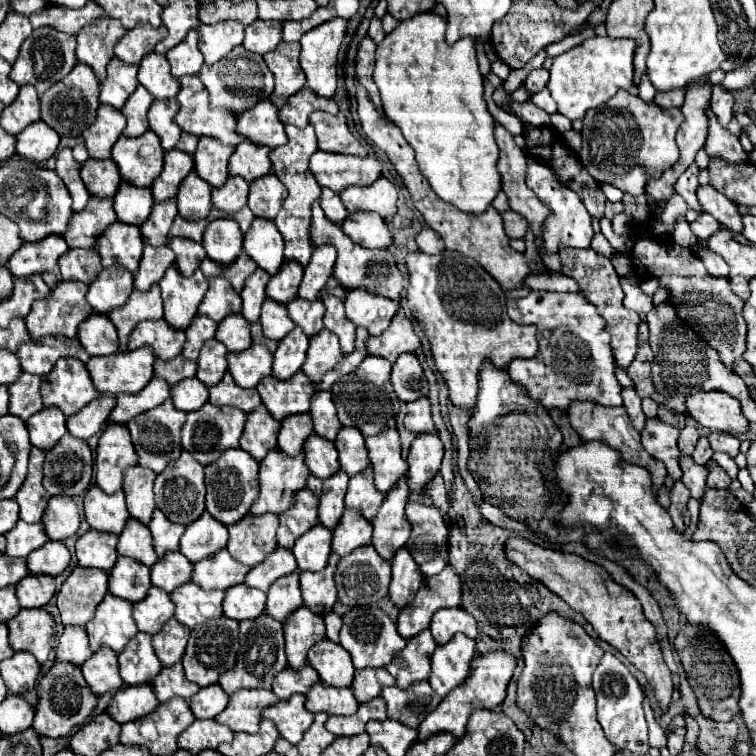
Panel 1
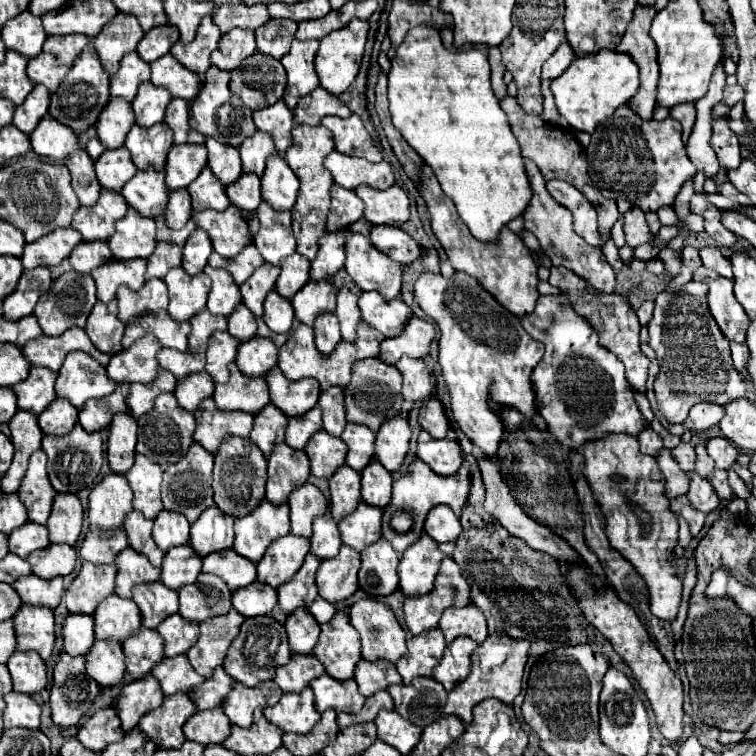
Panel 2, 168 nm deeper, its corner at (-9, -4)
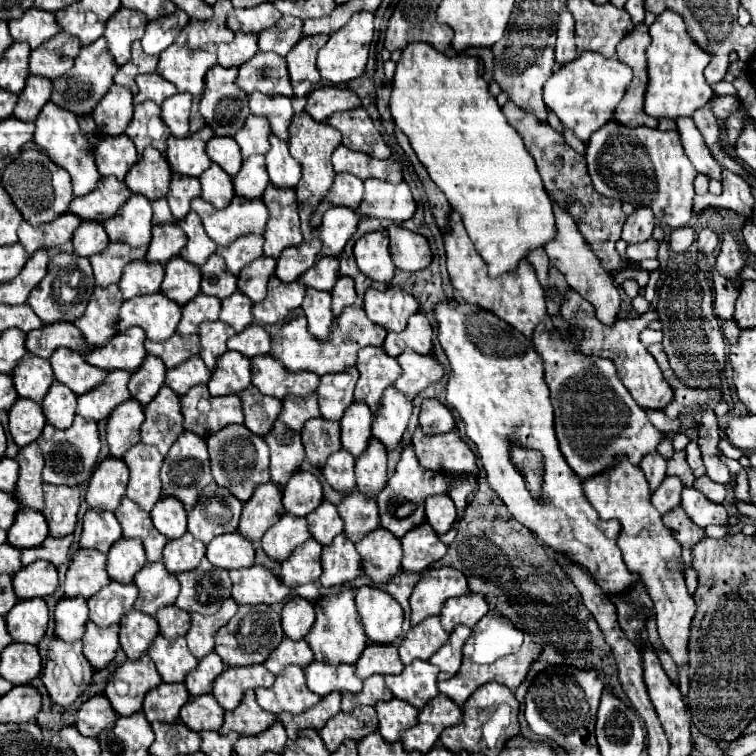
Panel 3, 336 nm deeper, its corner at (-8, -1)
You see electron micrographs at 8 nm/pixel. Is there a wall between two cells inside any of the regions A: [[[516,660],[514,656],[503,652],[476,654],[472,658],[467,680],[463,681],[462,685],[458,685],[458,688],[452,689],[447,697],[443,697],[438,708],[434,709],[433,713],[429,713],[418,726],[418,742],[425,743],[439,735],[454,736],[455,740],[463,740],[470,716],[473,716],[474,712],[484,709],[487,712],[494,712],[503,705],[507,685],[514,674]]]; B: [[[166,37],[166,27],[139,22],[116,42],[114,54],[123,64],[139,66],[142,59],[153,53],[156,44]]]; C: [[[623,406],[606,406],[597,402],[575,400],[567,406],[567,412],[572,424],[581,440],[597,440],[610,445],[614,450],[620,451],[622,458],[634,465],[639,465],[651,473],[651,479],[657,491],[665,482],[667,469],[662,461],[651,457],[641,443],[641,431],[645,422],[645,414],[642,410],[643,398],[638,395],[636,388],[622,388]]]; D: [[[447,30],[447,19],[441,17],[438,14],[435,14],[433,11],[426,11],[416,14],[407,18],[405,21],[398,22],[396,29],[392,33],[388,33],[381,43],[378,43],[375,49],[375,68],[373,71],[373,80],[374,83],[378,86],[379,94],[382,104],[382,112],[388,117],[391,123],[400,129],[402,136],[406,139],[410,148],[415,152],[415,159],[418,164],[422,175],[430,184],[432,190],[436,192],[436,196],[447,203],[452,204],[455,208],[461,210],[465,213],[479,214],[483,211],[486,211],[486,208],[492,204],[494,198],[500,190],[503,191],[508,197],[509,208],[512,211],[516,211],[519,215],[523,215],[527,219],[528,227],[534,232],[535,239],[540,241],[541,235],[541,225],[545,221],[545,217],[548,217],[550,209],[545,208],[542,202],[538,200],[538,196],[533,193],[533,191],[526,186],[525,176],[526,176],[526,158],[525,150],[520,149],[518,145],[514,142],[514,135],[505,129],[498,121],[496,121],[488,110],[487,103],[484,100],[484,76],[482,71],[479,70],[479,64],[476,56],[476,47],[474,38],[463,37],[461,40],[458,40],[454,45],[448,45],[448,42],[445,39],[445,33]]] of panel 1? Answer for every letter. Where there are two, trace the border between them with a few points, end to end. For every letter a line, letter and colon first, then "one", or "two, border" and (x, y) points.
A: one
B: one
C: two, border (623, 405), (631, 424), (640, 432)
D: two, border (494, 119), (492, 134), (498, 148), (495, 167), (499, 173), (501, 189)

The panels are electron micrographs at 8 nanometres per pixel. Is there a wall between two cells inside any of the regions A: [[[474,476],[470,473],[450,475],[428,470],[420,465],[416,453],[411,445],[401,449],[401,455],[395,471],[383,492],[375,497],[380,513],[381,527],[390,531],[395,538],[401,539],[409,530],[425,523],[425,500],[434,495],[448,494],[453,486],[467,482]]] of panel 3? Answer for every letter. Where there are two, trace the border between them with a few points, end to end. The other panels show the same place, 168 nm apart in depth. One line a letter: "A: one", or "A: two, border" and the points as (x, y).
A: one

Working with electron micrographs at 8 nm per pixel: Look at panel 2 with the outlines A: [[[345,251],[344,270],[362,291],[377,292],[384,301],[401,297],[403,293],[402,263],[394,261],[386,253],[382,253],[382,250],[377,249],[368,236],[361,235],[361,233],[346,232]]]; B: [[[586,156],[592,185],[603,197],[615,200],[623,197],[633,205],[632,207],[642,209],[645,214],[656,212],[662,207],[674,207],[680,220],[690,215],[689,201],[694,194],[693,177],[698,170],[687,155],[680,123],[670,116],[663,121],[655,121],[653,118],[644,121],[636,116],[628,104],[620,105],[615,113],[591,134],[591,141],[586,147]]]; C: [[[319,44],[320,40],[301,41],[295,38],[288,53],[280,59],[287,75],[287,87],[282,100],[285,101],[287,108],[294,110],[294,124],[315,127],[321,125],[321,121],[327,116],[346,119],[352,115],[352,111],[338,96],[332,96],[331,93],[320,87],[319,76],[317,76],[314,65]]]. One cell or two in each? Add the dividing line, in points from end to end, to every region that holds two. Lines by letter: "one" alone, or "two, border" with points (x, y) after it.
A: one
B: two, border (692, 180), (689, 179), (680, 188), (675, 198), (674, 206)
C: two, border (319, 87), (317, 86), (305, 95), (294, 106), (294, 110)

